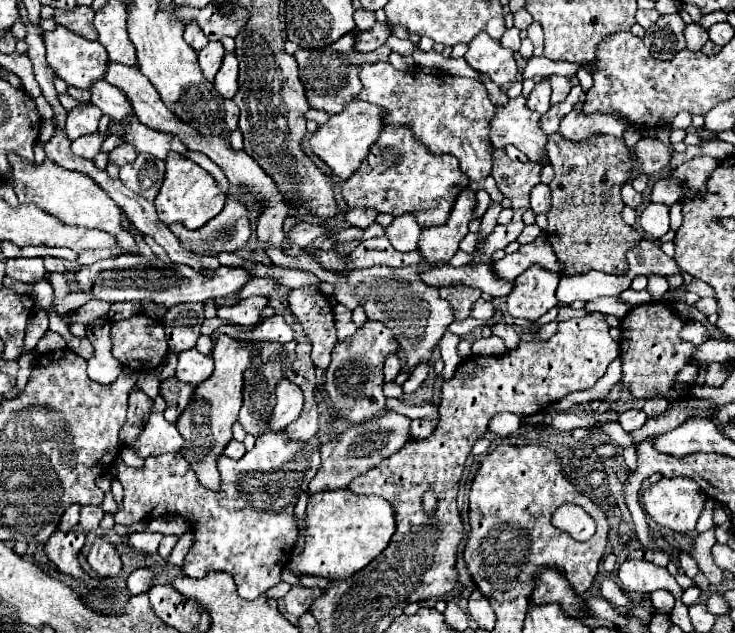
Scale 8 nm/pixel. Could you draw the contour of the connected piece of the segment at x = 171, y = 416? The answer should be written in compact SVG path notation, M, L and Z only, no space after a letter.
M177 378L161 382L161 396L167 400L167 408L163 416L175 424L177 418L185 412L187 404L191 404L193 392L195 392L193 384L183 384Z

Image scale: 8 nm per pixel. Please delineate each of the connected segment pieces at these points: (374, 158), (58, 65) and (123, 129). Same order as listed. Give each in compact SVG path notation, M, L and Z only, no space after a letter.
M393 126L393 144L383 136L369 148L355 176L343 184L343 198L349 208L373 208L391 216L413 214L421 228L431 228L447 222L457 194L467 184L469 178L459 170L455 156L433 156L407 128Z
M59 26L51 32L43 32L43 42L47 48L47 62L55 70L55 74L67 84L67 86L77 86L81 90L89 88L91 82L101 80L105 76L105 66L107 66L107 52L99 42L91 42L85 38L79 38L65 26Z
M127 116L127 120L119 120L119 122L111 120L109 134L121 136L121 144L131 144L137 154L149 152L161 160L167 158L167 152L171 150L179 154L187 152L187 148L179 142L177 136L147 128L137 120L137 116Z

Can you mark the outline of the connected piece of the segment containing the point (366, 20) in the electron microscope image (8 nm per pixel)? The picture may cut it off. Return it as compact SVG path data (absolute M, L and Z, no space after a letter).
M365 8L355 10L353 16L355 16L355 24L357 24L359 30L367 30L367 28L371 28L375 24L375 14L369 12L369 10L365 10Z

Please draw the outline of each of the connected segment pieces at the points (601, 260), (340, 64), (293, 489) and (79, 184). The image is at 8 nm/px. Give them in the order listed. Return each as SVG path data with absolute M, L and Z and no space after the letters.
M555 132L549 136L547 152L555 170L555 178L549 184L551 210L547 212L547 240L559 264L563 264L561 274L575 276L589 270L615 276L625 274L625 254L643 238L643 234L621 220L623 200L619 188L631 178L631 150L623 144L623 138L615 136L593 136L583 142L571 142Z
M359 30L349 32L347 36L341 36L335 44L329 44L325 48L313 48L313 50L299 48L295 52L295 60L299 64L299 76L307 90L307 100L309 100L311 108L325 110L329 114L339 114L349 102L353 102L357 98L357 94L363 88L363 84L359 80L359 68L363 64L385 62L389 58L391 48L387 44L379 46L375 52L355 52L357 36L359 36Z
M267 432L267 434L259 436L257 442L255 442L255 448L253 448L251 452L245 452L245 456L243 456L241 460L231 460L231 458L227 458L227 456L221 454L219 460L217 460L219 472L221 472L221 476L231 476L231 482L221 482L221 490L219 490L219 492L211 492L209 488L203 488L203 484L199 484L199 478L195 476L191 464L189 464L181 454L147 456L147 458L145 458L145 464L143 464L141 468L129 468L129 466L125 466L121 460L117 460L117 462L115 462L115 476L117 476L119 482L123 484L125 496L123 496L123 508L115 514L115 522L119 522L119 524L135 524L135 522L141 522L141 520L147 520L147 518L151 520L151 518L167 516L167 514L185 518L187 524L191 526L193 534L195 534L195 544L193 544L193 548L189 550L189 554L185 556L183 572L187 572L189 576L205 576L205 574L211 572L211 570L225 570L225 572L233 574L239 596L241 596L243 600L255 600L257 596L265 594L269 588L273 588L273 586L277 586L277 584L281 582L281 572L283 572L283 568L287 566L287 562L289 562L289 558L291 558L293 544L297 542L297 536L299 536L299 534L297 534L297 526L295 526L295 522L293 522L293 508L295 508L295 504L297 504L297 498L299 498L299 494L301 494L301 488L307 490L309 480L317 474L319 464L321 464L321 460L319 460L319 444L317 444L317 442L313 442L313 440L309 440L307 444L303 444L303 442L293 442L293 440L287 438L285 432Z
M9 156L11 166L13 166L13 176L11 184L15 188L15 194L21 204L37 204L45 212L55 214L63 224L71 226L87 226L87 228L99 228L115 236L119 250L123 254L139 254L139 246L135 242L135 236L131 236L123 226L121 226L121 208L91 180L89 176L83 176L81 172L71 172L65 168L59 168L55 162L45 160L43 164L27 162L19 156Z

